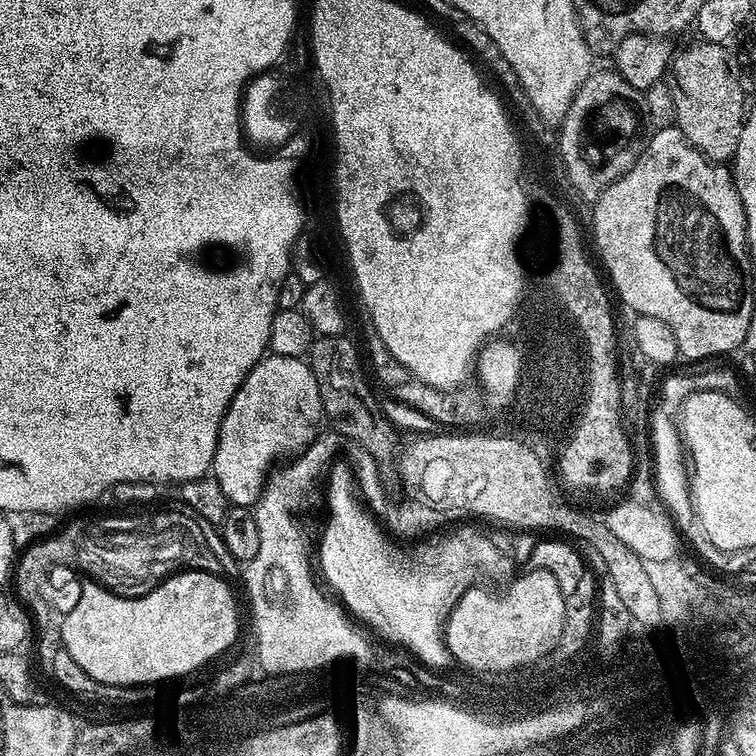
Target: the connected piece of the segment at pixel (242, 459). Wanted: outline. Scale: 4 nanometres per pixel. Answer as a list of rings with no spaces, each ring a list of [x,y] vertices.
[[[268,354],[259,360],[234,394],[222,418],[210,469],[229,505],[237,508],[256,505],[264,481],[278,462],[275,460],[282,456],[295,458],[301,455],[321,435],[320,420],[324,419],[318,378],[307,359]]]

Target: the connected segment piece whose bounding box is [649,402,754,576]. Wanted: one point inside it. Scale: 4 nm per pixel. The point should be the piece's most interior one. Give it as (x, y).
(671, 475)

